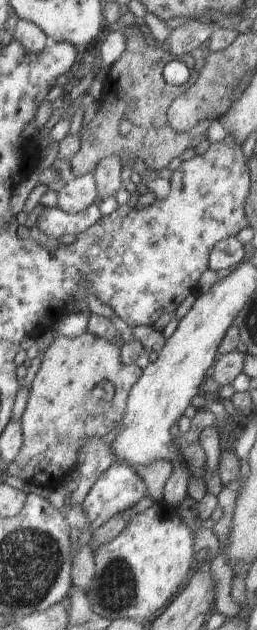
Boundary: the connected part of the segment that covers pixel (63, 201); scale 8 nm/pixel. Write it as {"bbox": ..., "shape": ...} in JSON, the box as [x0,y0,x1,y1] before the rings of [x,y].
{"bbox":[58,175,98,214],"shape":[[[93,175],[79,176],[58,187],[58,207],[68,214],[76,214],[95,203],[98,196]]]}

